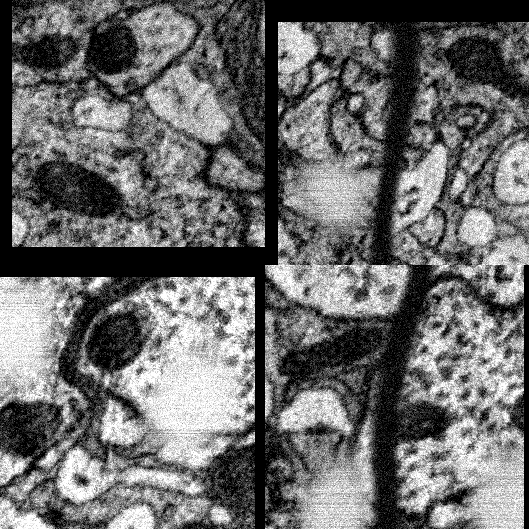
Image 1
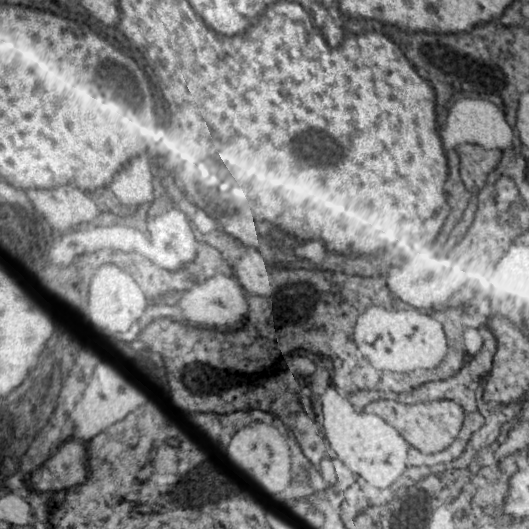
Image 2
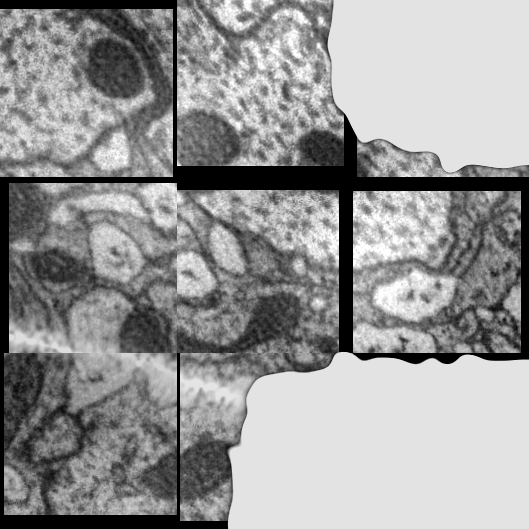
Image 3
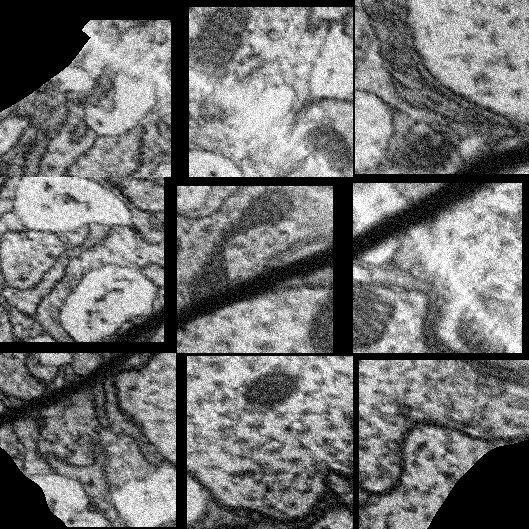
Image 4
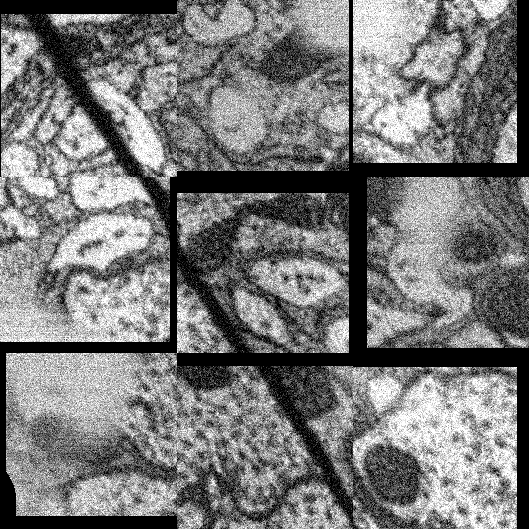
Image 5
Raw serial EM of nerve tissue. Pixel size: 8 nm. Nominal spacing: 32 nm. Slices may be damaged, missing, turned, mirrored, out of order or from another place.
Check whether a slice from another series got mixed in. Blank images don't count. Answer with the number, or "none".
none

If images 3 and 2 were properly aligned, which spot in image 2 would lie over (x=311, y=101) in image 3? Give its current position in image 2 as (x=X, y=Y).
(x=307, y=98)

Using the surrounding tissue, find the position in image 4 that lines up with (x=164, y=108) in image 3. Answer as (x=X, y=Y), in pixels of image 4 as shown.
(x=425, y=332)

